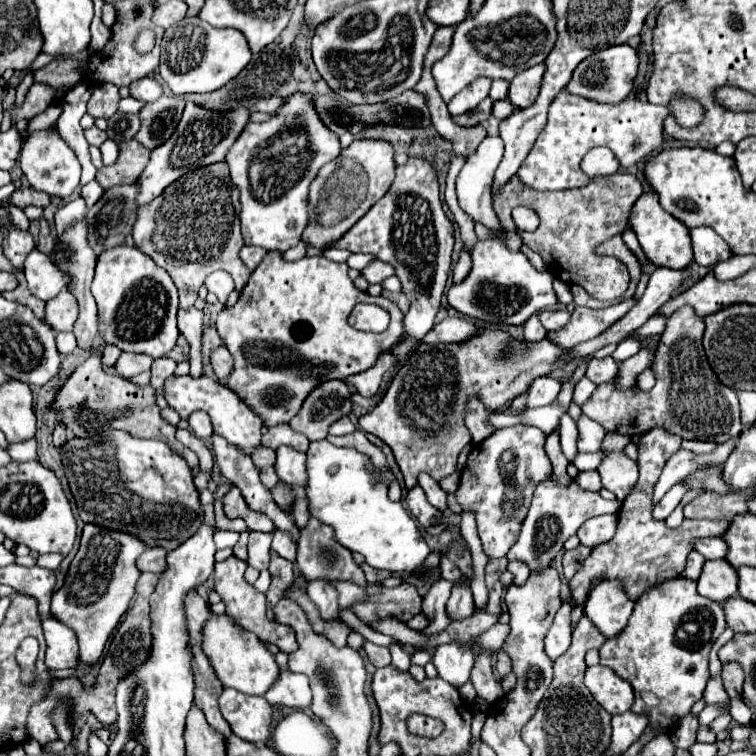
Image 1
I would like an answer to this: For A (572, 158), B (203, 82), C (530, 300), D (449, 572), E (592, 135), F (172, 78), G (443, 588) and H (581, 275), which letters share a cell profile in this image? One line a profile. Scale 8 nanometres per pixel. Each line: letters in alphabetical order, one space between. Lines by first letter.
A E
B F
C
D
G
H

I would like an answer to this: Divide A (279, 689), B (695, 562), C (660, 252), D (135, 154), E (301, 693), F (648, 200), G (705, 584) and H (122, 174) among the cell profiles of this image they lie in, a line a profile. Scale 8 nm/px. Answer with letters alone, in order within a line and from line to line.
A E
B
C F
D H
G

